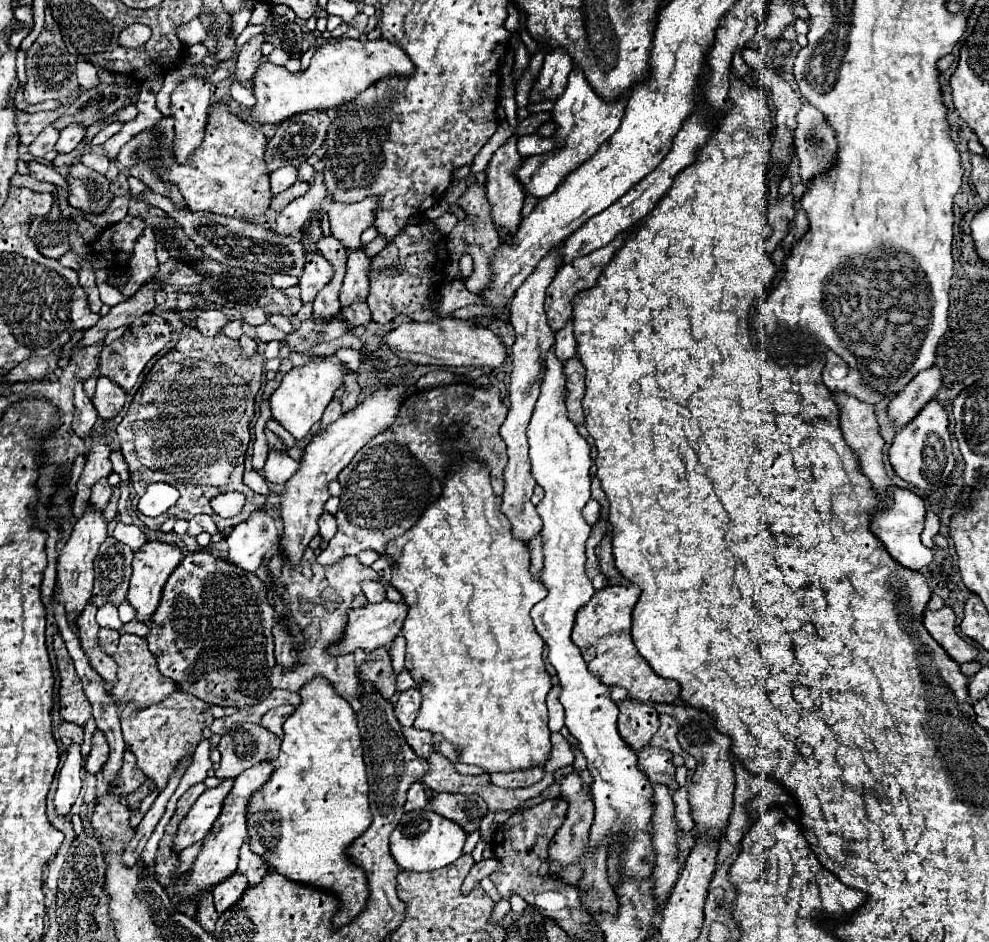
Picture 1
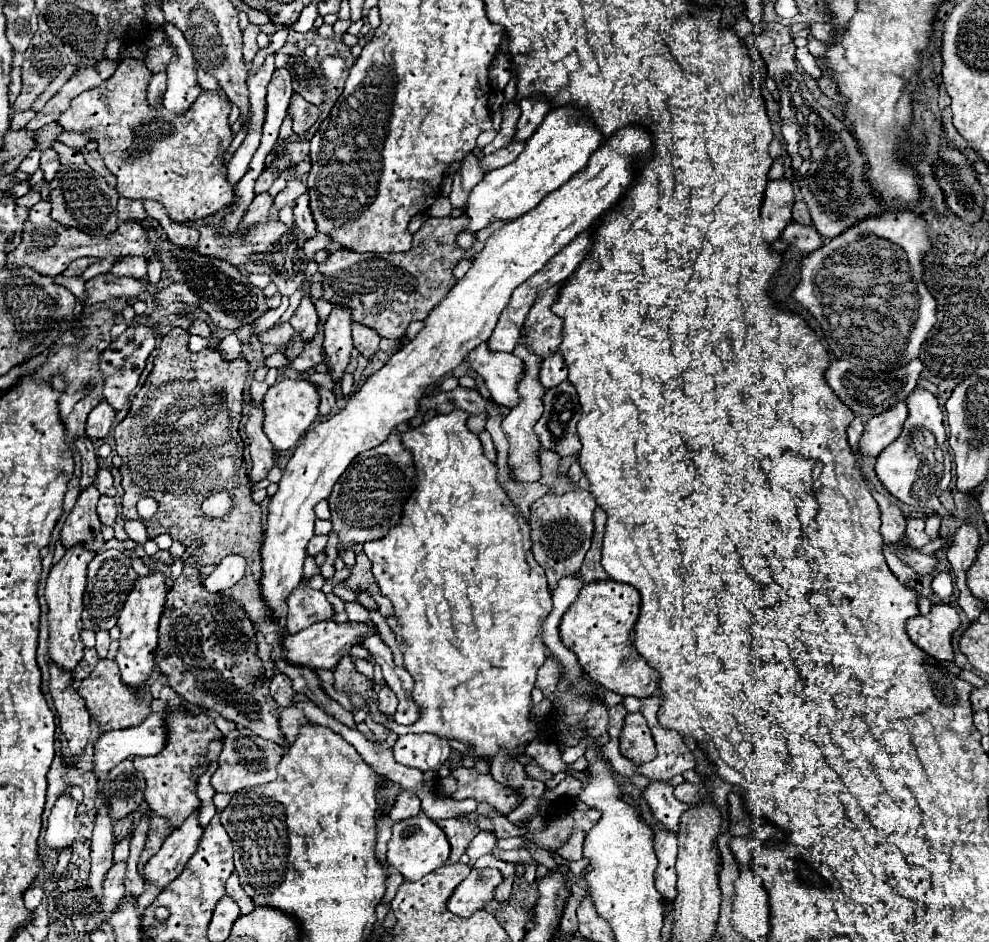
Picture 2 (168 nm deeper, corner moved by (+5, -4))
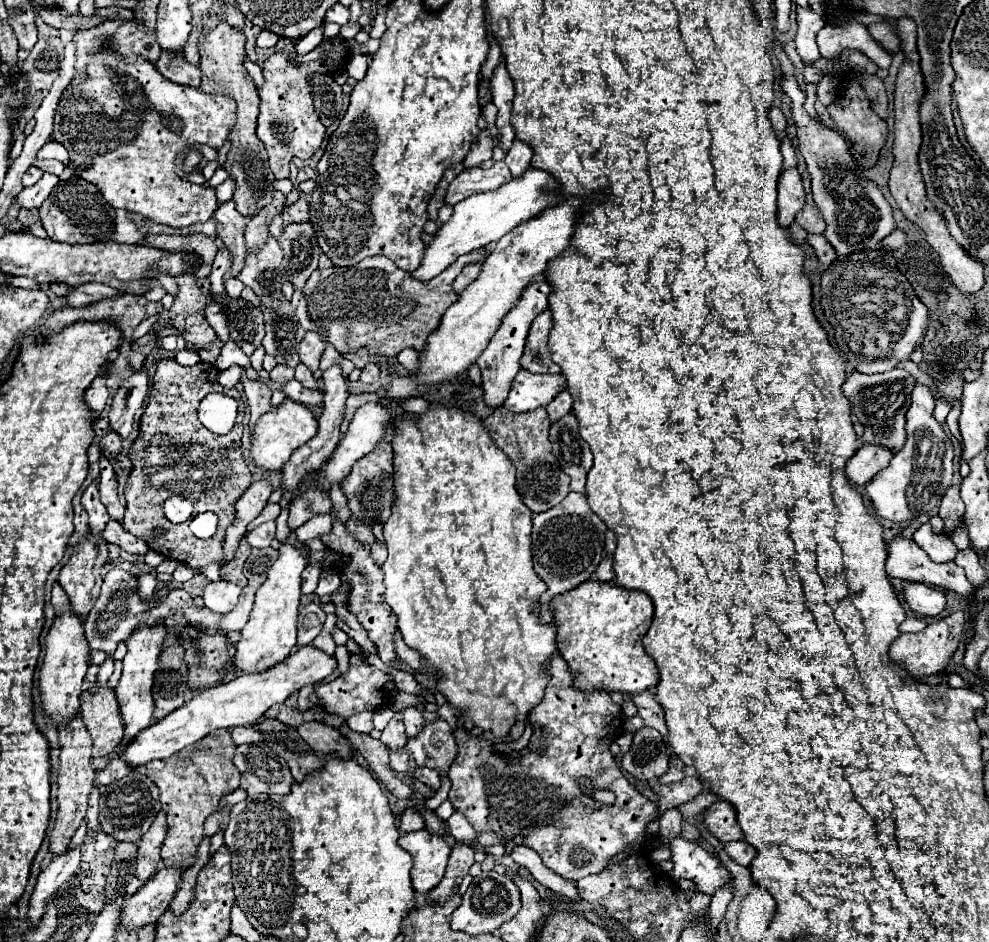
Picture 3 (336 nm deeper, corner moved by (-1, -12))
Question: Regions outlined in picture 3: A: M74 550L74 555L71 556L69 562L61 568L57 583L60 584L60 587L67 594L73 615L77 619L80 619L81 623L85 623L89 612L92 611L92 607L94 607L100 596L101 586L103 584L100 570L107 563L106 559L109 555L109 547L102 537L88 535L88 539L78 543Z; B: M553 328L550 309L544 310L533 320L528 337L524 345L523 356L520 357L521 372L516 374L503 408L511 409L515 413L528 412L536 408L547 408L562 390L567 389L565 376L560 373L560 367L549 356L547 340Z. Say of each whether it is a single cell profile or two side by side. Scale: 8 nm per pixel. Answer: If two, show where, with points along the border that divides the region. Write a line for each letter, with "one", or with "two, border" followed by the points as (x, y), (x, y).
A: one
B: two, border (521, 369), (527, 369), (532, 372), (559, 373)

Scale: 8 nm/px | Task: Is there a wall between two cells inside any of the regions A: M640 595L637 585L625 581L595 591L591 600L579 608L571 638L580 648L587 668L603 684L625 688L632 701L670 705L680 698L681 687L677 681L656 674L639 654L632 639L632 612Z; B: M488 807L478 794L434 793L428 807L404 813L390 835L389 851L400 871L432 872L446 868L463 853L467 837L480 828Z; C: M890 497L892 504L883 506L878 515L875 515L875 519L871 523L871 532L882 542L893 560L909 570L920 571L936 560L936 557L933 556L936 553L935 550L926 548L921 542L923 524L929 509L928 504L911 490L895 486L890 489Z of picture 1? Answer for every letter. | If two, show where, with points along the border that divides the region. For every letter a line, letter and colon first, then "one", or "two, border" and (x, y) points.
A: one
B: two, border (427, 807), (454, 821), (468, 834)
C: one

